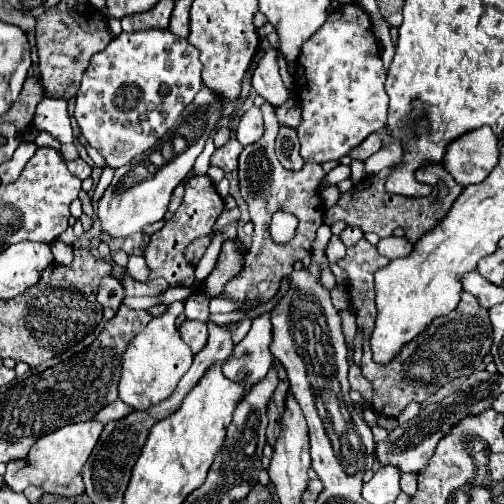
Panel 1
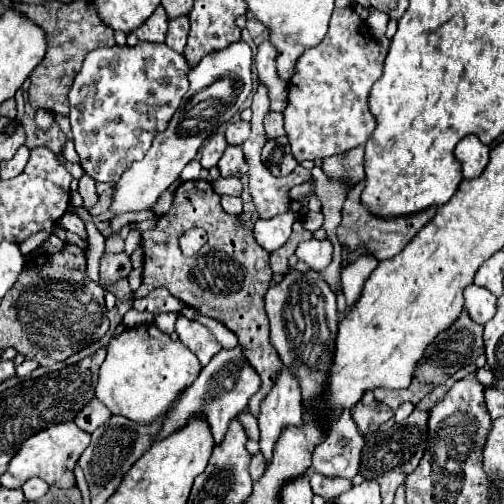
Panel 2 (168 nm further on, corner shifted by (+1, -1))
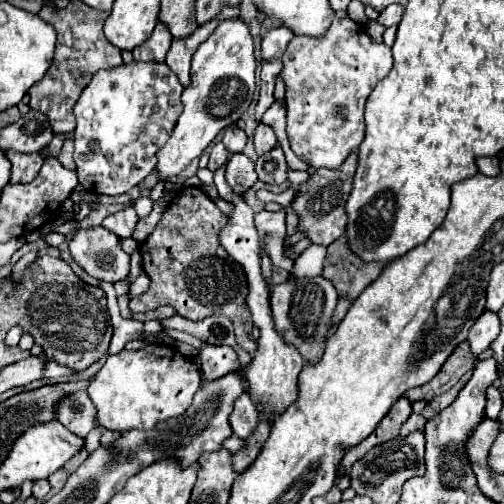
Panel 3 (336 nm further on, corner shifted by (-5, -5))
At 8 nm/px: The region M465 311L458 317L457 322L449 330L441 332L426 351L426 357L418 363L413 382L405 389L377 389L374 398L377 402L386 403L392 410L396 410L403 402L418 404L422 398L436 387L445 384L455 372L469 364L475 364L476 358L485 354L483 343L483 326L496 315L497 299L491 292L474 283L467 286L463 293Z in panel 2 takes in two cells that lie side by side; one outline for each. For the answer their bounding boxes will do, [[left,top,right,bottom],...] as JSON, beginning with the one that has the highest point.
[[463,283,496,327],[374,311,485,410]]

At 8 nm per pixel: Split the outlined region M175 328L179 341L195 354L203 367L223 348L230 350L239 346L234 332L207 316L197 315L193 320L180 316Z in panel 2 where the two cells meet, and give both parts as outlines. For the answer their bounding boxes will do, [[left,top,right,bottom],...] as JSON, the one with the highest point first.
[[193,315,239,350],[175,316,223,367]]

